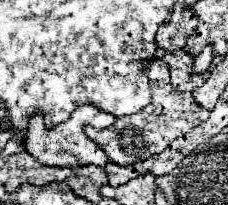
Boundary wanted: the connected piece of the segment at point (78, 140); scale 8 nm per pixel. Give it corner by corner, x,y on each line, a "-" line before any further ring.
85,104
81,108
77,108
73,112
73,116
53,128
47,128
43,122
43,114
35,112
29,116
29,124
25,130
25,148
29,154
33,154
37,160
41,160
41,164
49,164
49,166
85,166
85,164
95,164
95,166
105,166
109,162
109,158
105,156
105,152
85,136
83,128
85,126
95,126
95,128
109,128
115,122
115,116
97,110
97,106
93,104

